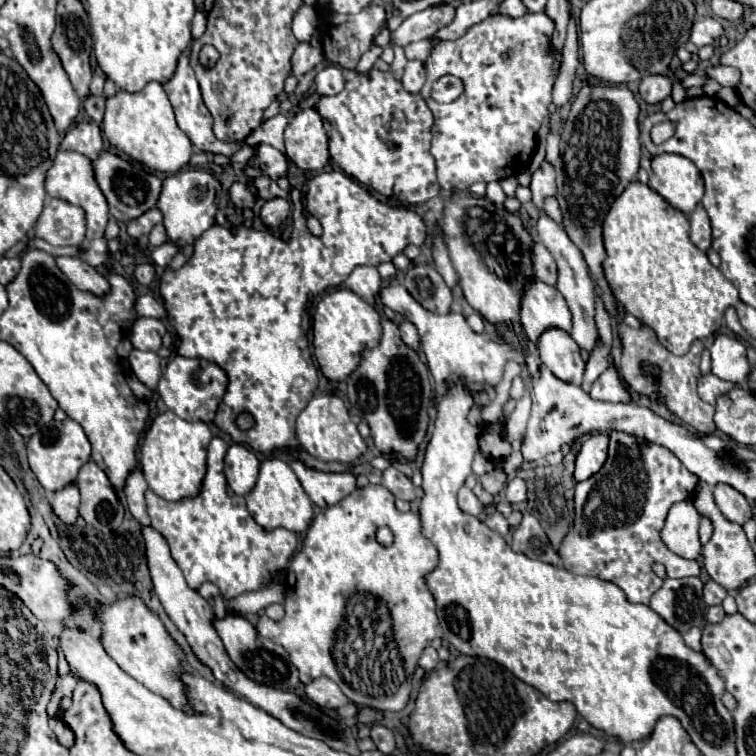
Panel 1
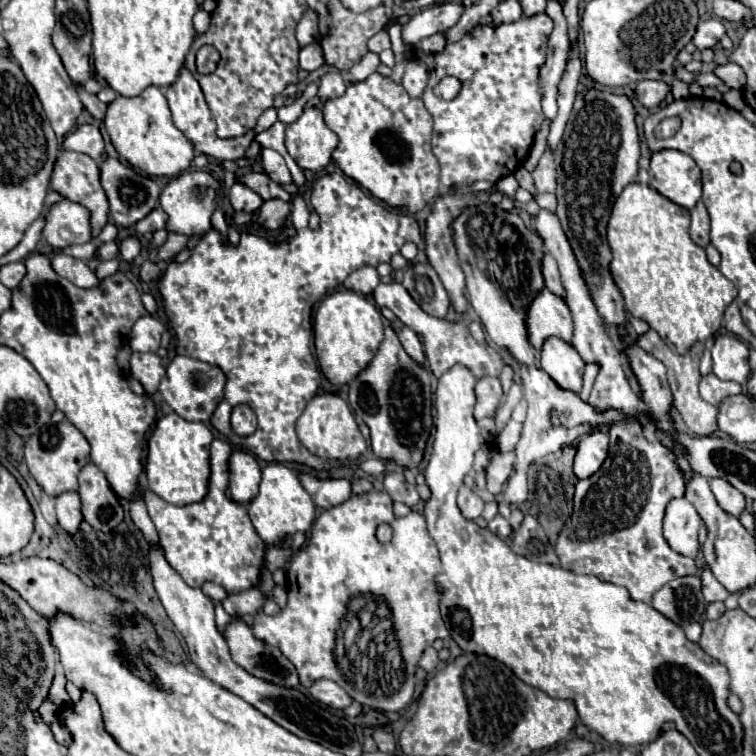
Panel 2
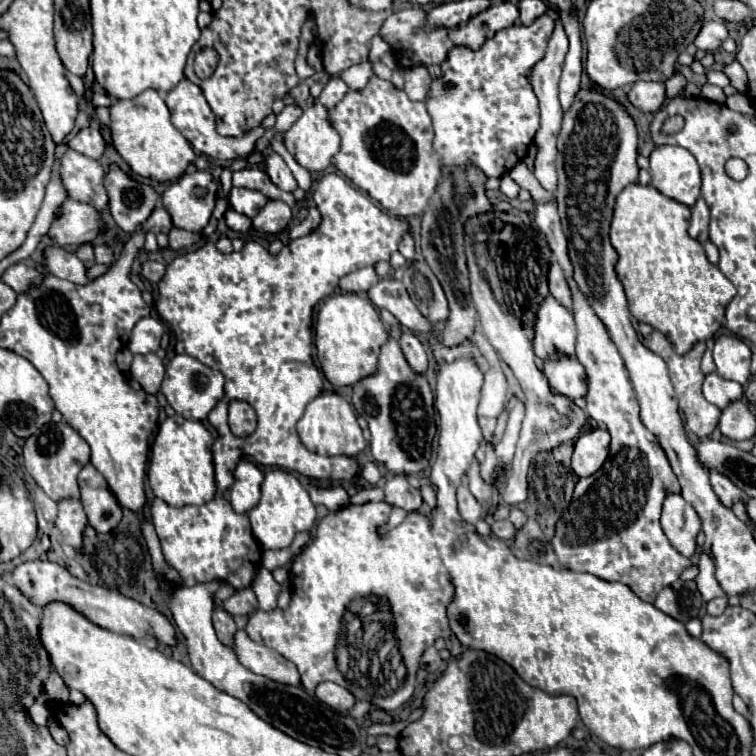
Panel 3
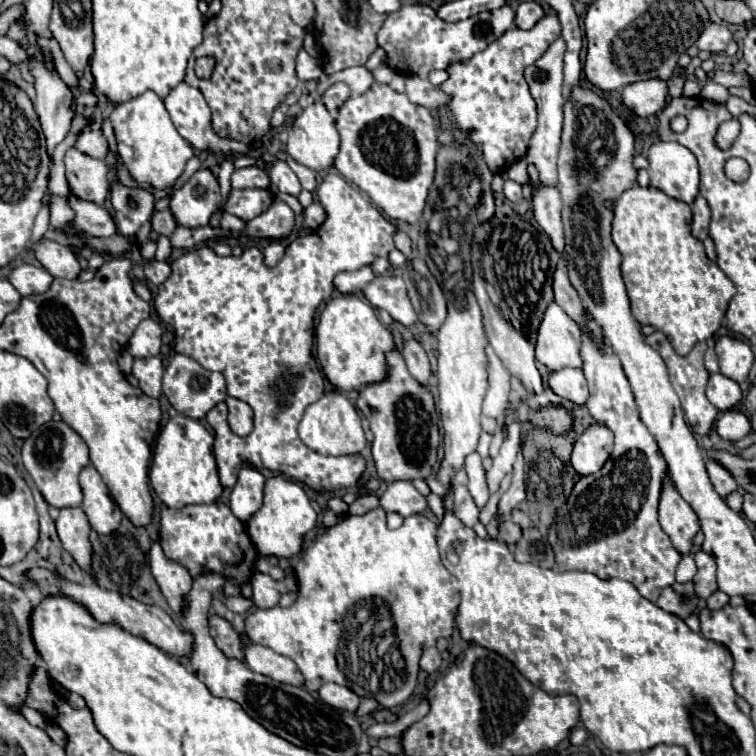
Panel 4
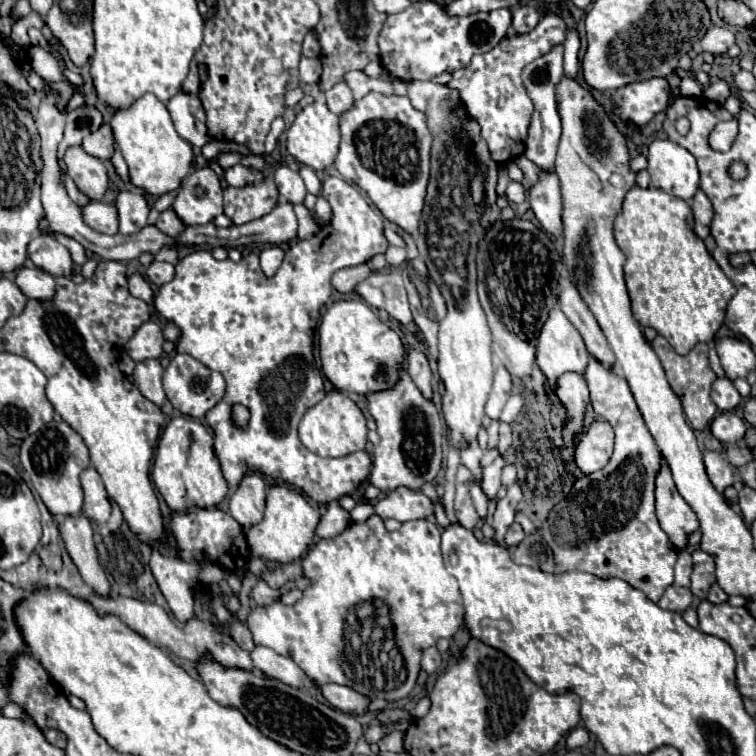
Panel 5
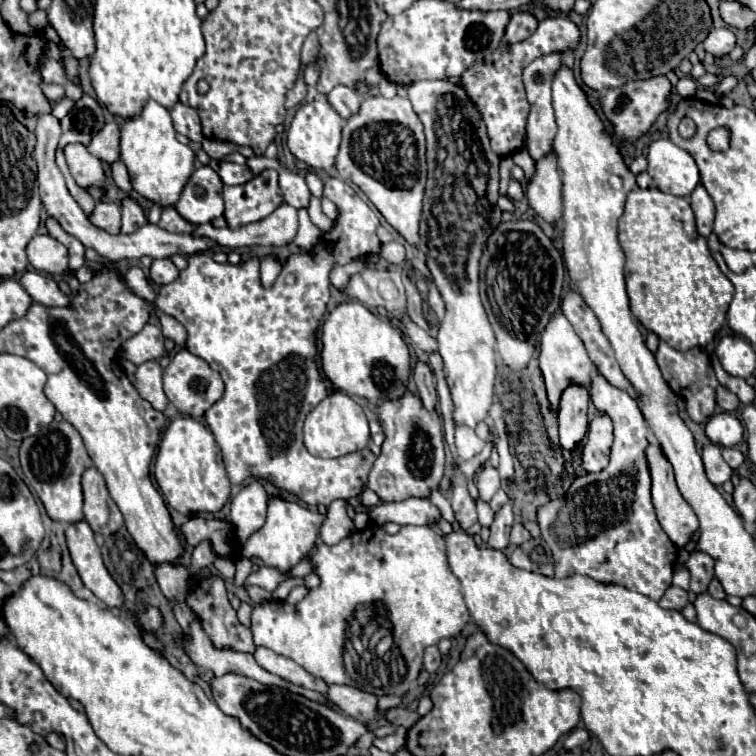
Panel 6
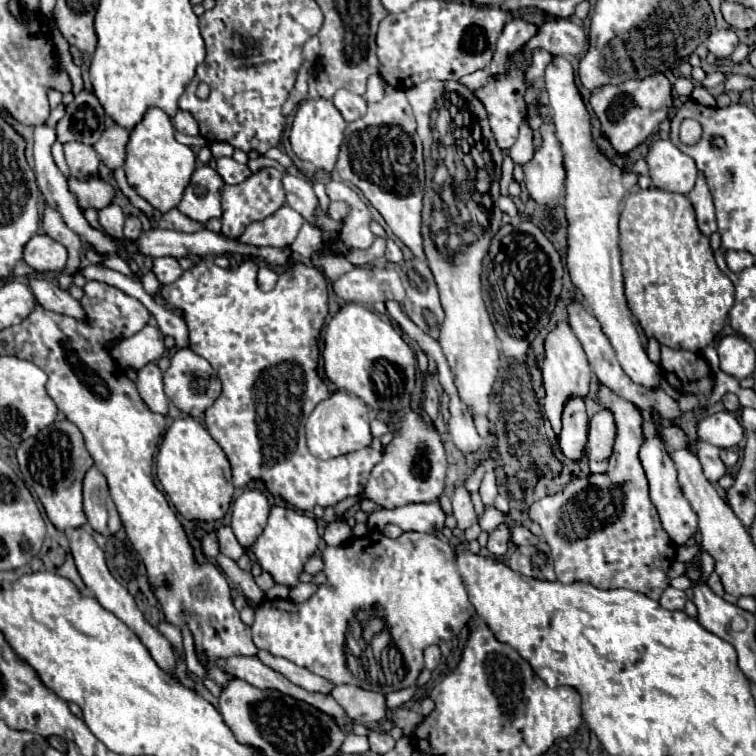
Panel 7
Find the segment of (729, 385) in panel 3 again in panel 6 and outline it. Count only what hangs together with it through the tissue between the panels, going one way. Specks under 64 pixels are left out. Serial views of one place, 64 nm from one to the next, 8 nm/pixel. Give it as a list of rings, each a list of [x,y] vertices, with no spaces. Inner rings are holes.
[[[722,386],[716,390],[716,402],[718,402],[718,406],[720,406],[722,410],[728,410],[728,412],[734,412],[734,410],[740,406],[738,396],[732,394],[730,390],[722,388]]]

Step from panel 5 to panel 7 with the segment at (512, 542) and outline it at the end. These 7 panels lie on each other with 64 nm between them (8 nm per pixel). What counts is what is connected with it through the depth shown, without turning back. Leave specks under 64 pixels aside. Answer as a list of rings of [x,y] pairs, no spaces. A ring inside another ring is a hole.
[[[512,526],[510,532],[512,532],[512,542],[516,546],[528,546],[528,544],[536,546],[538,544],[538,538],[528,528],[524,528],[524,526]]]

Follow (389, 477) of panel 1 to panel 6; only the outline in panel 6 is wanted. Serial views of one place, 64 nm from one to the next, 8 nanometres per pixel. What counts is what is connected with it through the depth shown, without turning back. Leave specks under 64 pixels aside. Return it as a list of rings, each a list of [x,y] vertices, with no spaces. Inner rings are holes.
[[[408,498],[404,502],[380,502],[370,508],[370,520],[378,526],[394,522],[398,526],[426,526],[436,524],[442,514],[428,498]]]

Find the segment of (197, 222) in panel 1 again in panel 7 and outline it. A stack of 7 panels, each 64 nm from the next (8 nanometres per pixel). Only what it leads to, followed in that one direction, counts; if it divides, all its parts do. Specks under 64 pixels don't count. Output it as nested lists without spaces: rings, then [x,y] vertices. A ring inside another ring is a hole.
[[[200,166],[194,170],[188,188],[184,190],[184,198],[178,204],[178,210],[196,222],[208,222],[210,218],[220,218],[220,192],[224,188],[224,180],[210,166]]]

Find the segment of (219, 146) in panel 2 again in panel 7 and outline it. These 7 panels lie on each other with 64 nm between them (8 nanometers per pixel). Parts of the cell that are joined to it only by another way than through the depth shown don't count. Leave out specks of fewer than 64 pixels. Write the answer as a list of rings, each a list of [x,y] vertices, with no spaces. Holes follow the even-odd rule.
[[[178,110],[178,114],[174,116],[174,128],[180,132],[180,134],[186,134],[186,136],[196,136],[198,134],[198,124],[196,120],[192,118],[192,114],[184,112],[184,110]]]

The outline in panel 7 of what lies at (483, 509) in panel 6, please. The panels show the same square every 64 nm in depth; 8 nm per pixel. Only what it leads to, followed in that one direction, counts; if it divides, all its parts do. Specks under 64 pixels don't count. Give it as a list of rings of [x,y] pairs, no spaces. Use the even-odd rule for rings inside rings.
[[[486,508],[486,512],[480,516],[480,528],[484,530],[484,532],[492,532],[492,530],[496,530],[496,526],[502,526],[502,524],[508,524],[510,522],[510,518],[508,518],[508,514],[504,514],[504,512],[498,512],[496,508]]]

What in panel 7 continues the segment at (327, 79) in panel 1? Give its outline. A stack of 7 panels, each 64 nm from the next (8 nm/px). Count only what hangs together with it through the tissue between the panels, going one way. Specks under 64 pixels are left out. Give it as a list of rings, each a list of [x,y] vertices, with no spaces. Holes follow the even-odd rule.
[[[338,90],[332,102],[340,110],[340,114],[344,116],[346,122],[354,122],[356,118],[364,116],[366,100],[362,96],[358,96],[358,94],[352,94],[348,90]]]

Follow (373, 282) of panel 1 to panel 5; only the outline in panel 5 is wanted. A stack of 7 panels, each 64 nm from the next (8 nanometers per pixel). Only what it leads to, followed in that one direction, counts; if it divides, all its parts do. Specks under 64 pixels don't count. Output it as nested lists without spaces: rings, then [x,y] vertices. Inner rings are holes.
[[[360,264],[360,266],[352,266],[352,268],[344,268],[344,270],[338,270],[334,276],[332,276],[332,286],[342,292],[342,294],[348,294],[354,290],[354,286],[364,280],[366,276],[370,274],[370,268],[366,264]]]

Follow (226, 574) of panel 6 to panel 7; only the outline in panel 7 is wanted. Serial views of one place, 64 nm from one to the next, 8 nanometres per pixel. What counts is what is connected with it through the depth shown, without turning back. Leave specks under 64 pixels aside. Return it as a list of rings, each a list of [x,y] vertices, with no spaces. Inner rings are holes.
[[[222,553],[218,554],[218,564],[220,564],[220,569],[225,574],[227,581],[230,584],[242,588],[242,592],[244,592],[250,600],[254,600],[254,602],[262,602],[262,600],[266,598],[266,594],[256,586],[254,577],[250,571],[240,569],[234,560]]]

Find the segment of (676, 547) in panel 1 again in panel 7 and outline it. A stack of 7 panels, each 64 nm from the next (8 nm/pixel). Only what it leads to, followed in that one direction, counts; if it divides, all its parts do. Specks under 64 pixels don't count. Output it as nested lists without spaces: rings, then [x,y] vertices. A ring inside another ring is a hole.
[[[652,436],[652,438],[644,438],[642,446],[640,446],[640,462],[642,462],[642,468],[646,472],[646,478],[648,478],[648,484],[650,484],[650,498],[652,498],[652,504],[656,506],[658,514],[660,514],[660,520],[662,520],[662,526],[664,530],[668,532],[668,536],[672,538],[672,542],[676,546],[682,546],[686,544],[686,540],[690,536],[694,536],[696,532],[696,524],[698,524],[698,516],[696,512],[692,510],[690,502],[684,498],[682,494],[682,488],[678,484],[678,472],[676,472],[676,466],[668,454],[668,448],[664,444],[664,440],[660,436]]]

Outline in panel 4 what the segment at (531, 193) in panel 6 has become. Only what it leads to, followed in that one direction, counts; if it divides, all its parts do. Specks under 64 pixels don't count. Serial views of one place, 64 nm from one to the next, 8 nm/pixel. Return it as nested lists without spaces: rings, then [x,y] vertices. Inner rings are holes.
[[[540,184],[532,194],[534,204],[534,218],[540,224],[540,228],[550,236],[552,246],[562,252],[564,250],[564,232],[562,232],[562,220],[560,220],[560,192],[556,186],[544,186]]]

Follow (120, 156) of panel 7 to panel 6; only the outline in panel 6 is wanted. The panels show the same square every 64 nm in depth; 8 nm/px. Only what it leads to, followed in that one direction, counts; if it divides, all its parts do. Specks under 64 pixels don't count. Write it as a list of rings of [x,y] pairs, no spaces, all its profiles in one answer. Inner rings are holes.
[[[108,122],[100,134],[96,134],[96,138],[92,138],[92,142],[88,144],[88,150],[100,158],[102,162],[114,164],[120,160],[120,126],[118,122]]]

